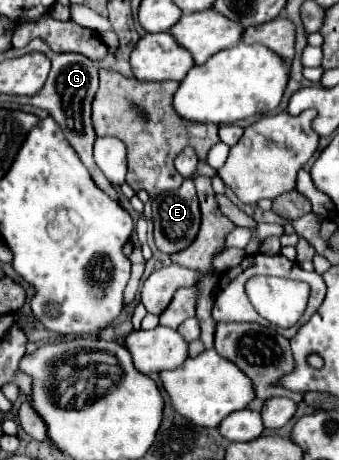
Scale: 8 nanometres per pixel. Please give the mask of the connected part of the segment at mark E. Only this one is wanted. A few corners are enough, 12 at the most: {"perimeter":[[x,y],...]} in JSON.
{"perimeter":[[194,181],[154,197],[154,239],[186,249],[200,227]]}

